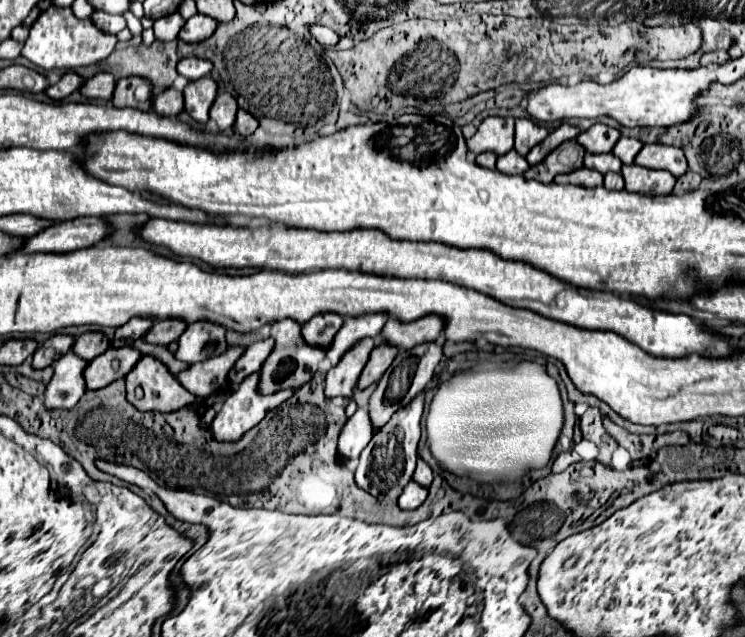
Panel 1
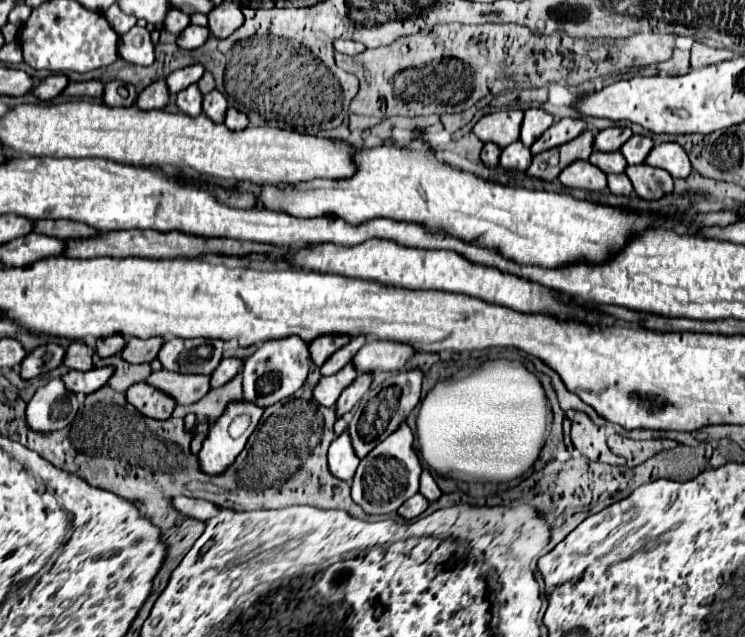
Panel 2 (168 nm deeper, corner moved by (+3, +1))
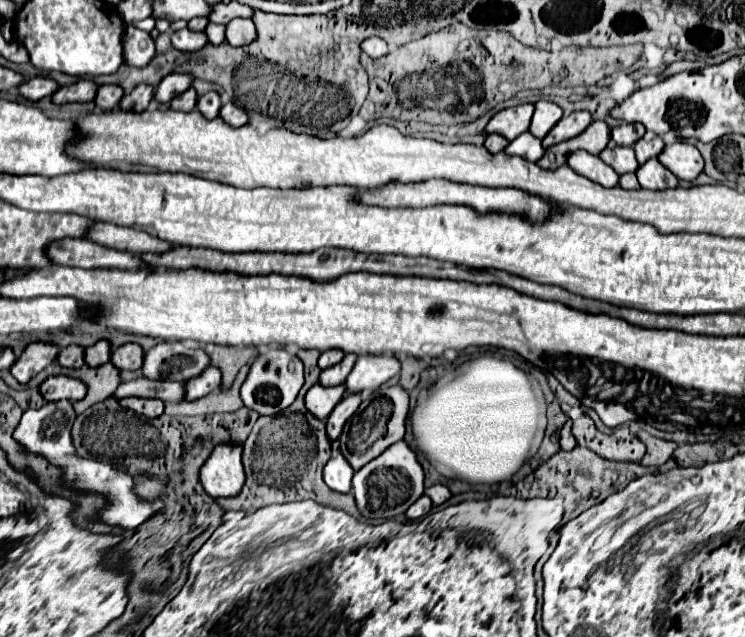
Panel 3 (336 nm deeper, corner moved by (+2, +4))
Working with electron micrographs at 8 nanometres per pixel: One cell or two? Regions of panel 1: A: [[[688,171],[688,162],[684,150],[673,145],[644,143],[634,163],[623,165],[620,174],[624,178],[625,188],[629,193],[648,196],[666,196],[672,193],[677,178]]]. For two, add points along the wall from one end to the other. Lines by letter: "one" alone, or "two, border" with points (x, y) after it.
A: two, border (634, 163), (636, 162), (639, 165), (653, 169), (666, 169), (677, 177)

